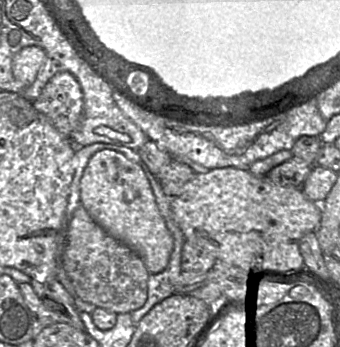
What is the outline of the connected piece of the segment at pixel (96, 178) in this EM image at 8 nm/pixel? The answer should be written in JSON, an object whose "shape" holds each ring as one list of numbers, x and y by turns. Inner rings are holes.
{"shape":[[102,150,89,160,80,183,81,205,91,218,111,237,133,250,143,260,150,275,160,273,168,266,174,241,158,209,150,182,142,167,121,153]]}

